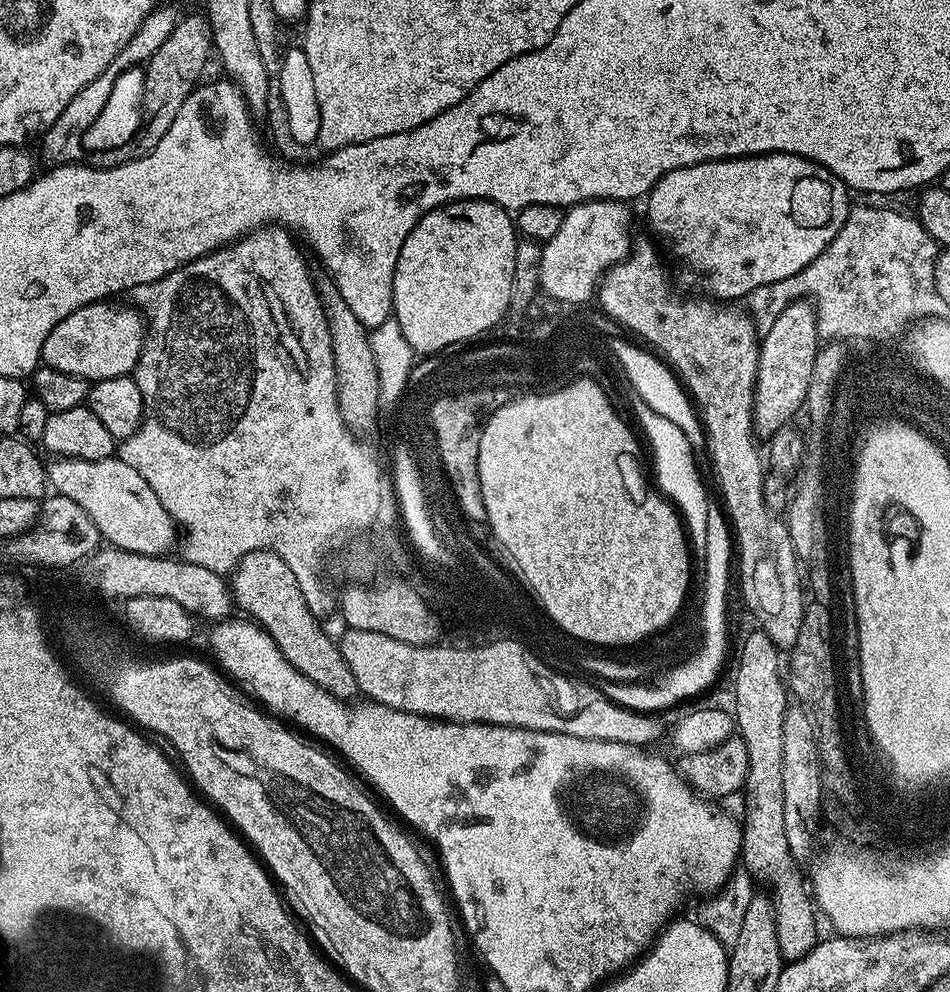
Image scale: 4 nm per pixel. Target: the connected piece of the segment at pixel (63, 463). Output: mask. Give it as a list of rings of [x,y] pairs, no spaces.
[[[115,455],[107,456],[101,460],[87,460],[86,458],[70,458],[69,456],[58,456],[49,459],[46,464],[48,483],[53,493],[71,498],[78,502],[86,514],[90,514],[90,522],[98,526],[101,537],[111,547],[121,548],[127,552],[137,552],[147,556],[163,556],[171,553],[172,547],[178,544],[178,529],[176,523],[170,518],[170,514],[162,506],[158,494],[150,490],[146,478],[134,470],[134,466],[126,466]]]

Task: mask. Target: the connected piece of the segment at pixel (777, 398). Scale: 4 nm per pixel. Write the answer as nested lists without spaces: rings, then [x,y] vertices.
[[[807,299],[797,300],[795,304],[786,306],[782,314],[770,326],[760,340],[760,357],[758,358],[758,374],[756,375],[756,393],[752,407],[752,422],[755,431],[761,437],[772,436],[789,423],[788,420],[796,411],[805,407],[810,386],[810,374],[814,370],[814,358],[818,351],[818,337],[816,334],[816,309]]]

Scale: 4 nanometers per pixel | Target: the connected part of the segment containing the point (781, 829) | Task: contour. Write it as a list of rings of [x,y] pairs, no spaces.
[[[755,631],[745,638],[740,648],[740,661],[736,664],[734,724],[748,751],[748,773],[742,789],[745,808],[742,815],[742,864],[759,883],[761,880],[772,887],[770,895],[778,946],[785,961],[791,962],[800,960],[818,942],[818,912],[805,875],[803,878],[800,874],[801,865],[790,854],[790,846],[786,842],[786,822],[782,819],[782,722],[790,707],[786,680],[783,675],[780,677],[782,652],[770,634]]]

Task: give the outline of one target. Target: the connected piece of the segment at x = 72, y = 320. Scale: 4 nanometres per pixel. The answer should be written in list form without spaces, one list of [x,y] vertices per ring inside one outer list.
[[[97,302],[74,310],[74,314],[66,314],[66,318],[50,330],[42,346],[43,363],[89,382],[135,373],[144,345],[146,321],[135,307],[127,307],[119,308],[116,302]]]

